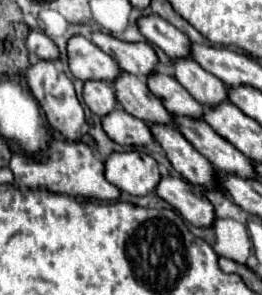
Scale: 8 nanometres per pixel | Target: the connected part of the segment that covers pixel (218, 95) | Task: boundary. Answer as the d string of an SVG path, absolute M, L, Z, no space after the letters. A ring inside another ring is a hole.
M173 60L173 64L175 78L197 102L211 108L227 102L227 86L217 76L203 70L195 60Z

